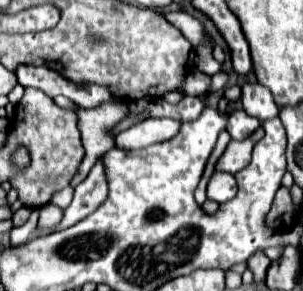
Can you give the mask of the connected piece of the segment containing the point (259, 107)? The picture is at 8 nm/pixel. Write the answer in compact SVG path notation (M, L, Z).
M245 84L241 88L241 104L243 104L243 110L261 120L261 122L267 122L275 116L279 116L279 108L275 106L273 98L271 98L271 92L259 84Z

